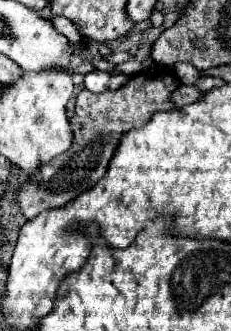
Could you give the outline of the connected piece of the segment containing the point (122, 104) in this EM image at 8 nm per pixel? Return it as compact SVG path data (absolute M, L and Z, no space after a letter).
M152 63L146 71L136 73L130 77L120 89L106 91L106 93L90 93L82 89L76 97L76 113L70 119L74 141L70 149L66 149L62 155L54 157L52 161L44 163L40 167L42 181L36 185L36 181L28 181L18 195L18 205L22 213L32 219L40 215L46 209L52 207L64 207L70 201L74 201L84 191L92 189L100 177L104 177L108 163L118 149L118 143L126 131L132 127L146 125L156 111L170 111L176 109L172 103L172 93L180 87L180 79L176 73L166 65Z

